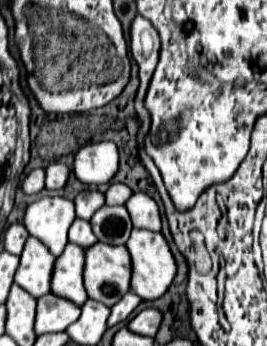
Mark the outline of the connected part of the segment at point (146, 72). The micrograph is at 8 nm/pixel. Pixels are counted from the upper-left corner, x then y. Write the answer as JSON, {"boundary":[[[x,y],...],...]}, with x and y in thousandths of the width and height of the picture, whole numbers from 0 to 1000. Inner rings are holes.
{"boundary":[[[539,49],[494,55],[494,72],[487,72],[487,147],[494,147],[494,165],[517,188],[517,223],[524,223],[524,251],[517,251],[509,280],[502,280],[502,315],[509,315],[517,338],[532,344],[532,355],[547,361],[554,355],[554,327],[532,309],[532,286],[539,286],[539,269],[554,257],[562,223],[584,199],[584,182],[592,182],[599,113],[592,113],[584,84]]]}

